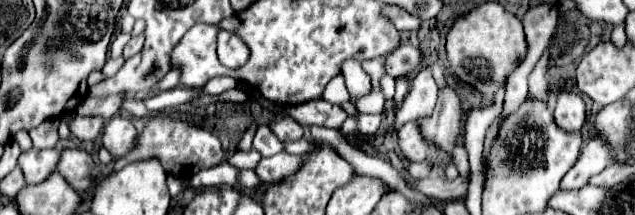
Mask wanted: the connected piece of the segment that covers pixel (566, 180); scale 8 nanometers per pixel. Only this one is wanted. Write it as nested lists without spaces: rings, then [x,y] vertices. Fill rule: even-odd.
[[[591,139],[583,147],[577,163],[561,179],[561,187],[559,189],[569,191],[569,189],[585,187],[593,175],[601,173],[607,167],[607,163],[611,163],[609,157],[611,155],[609,155],[607,145],[603,141],[599,141],[599,139]]]

